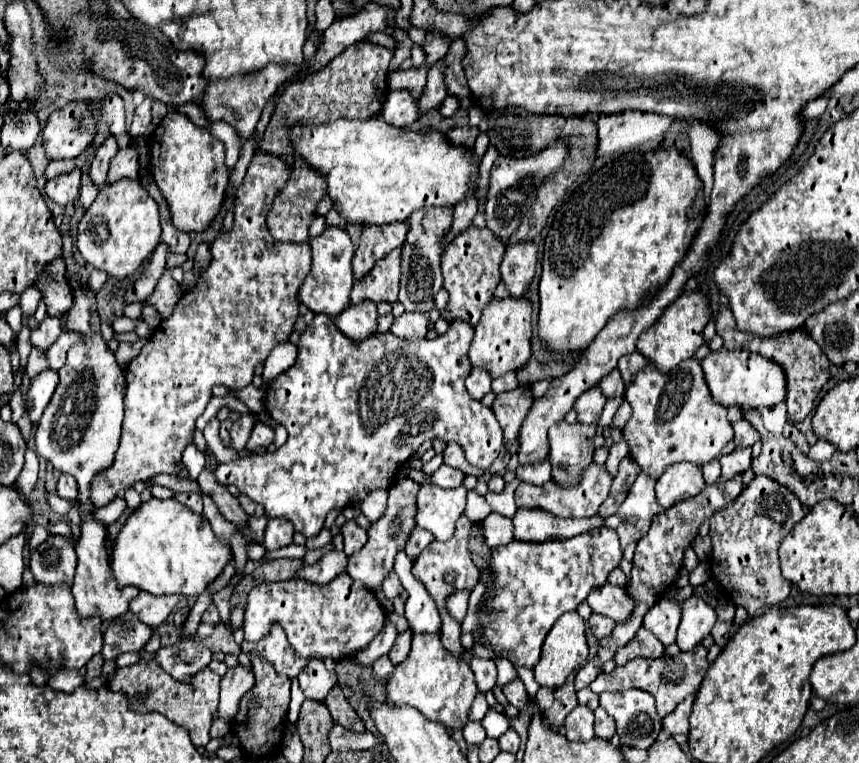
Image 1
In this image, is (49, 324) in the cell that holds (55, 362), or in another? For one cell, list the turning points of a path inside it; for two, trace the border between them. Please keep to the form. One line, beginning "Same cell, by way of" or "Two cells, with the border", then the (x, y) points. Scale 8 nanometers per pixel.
Two cells, with the border (45, 351), (51, 344), (57, 341), (57, 338), (63, 332)

